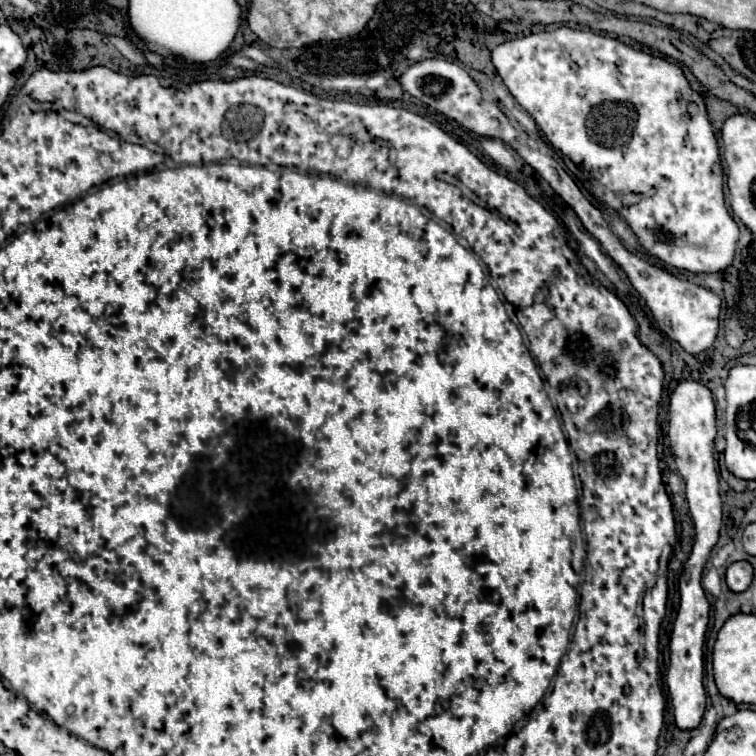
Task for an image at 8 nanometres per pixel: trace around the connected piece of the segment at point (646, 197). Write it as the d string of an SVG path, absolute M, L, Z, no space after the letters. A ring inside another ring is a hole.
M558 28L552 32L538 32L538 34L530 34L530 36L522 36L510 42L500 44L498 48L494 48L492 52L492 64L496 66L498 74L502 76L504 84L508 86L508 90L512 92L512 96L518 100L518 104L536 120L538 128L546 134L547 141L557 151L566 154L574 164L584 166L590 176L594 178L594 186L592 186L592 194L608 204L610 208L614 208L634 230L634 234L638 236L640 244L646 248L648 254L660 258L666 264L672 264L680 270L688 270L688 272L720 272L726 270L736 254L736 242L738 242L738 226L732 220L732 216L726 210L724 204L724 173L720 166L720 152L718 151L718 142L712 130L712 124L708 120L706 114L706 106L700 98L700 94L696 94L688 80L684 78L682 70L678 64L668 62L666 58L642 52L642 50L634 50L622 42L618 42L616 38L608 38L608 36L600 36L594 34L590 30L572 30L572 28ZM694 104L696 106L696 114L690 116L688 106Z

